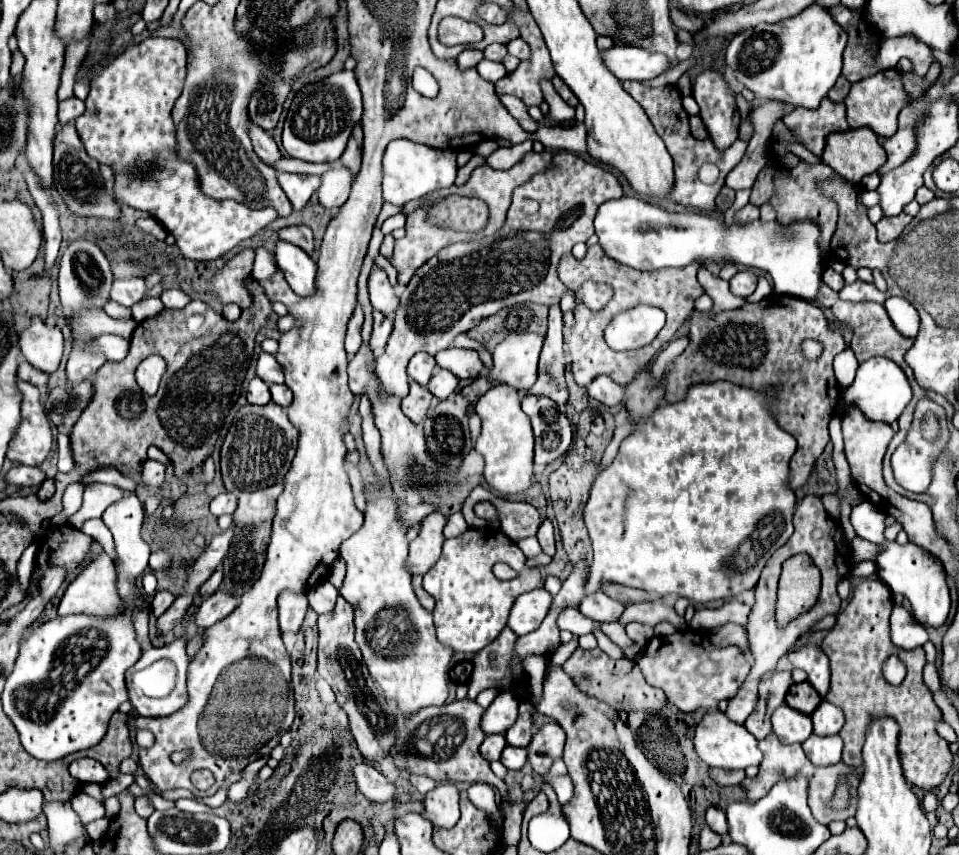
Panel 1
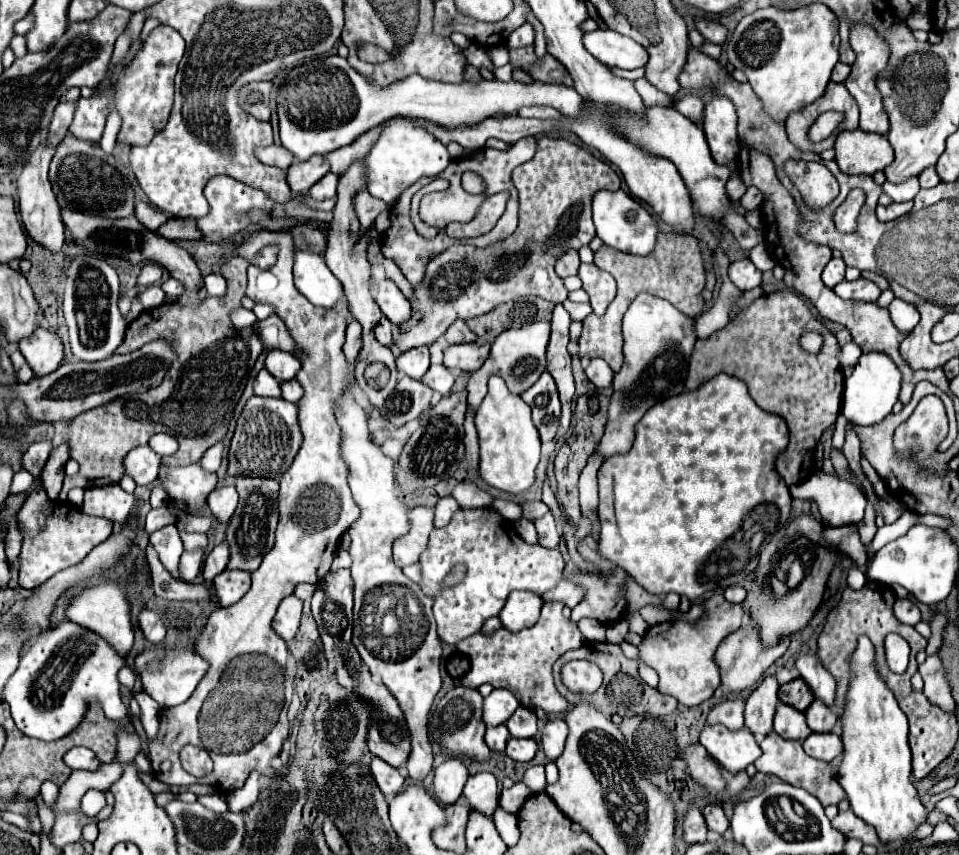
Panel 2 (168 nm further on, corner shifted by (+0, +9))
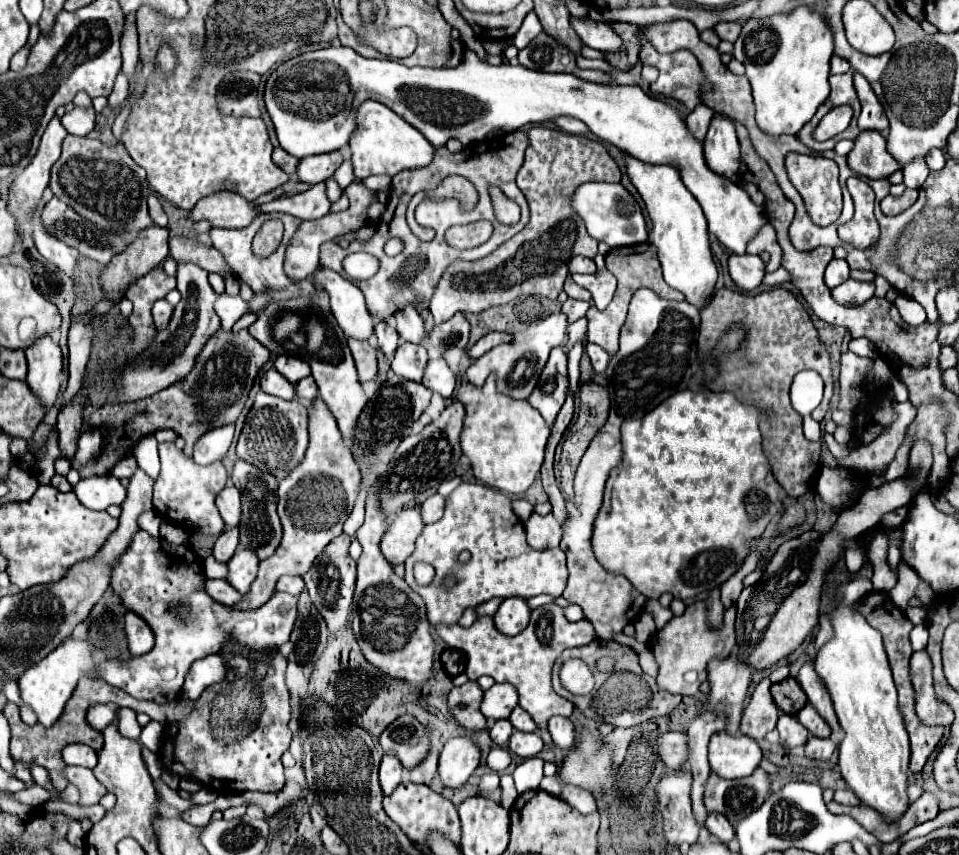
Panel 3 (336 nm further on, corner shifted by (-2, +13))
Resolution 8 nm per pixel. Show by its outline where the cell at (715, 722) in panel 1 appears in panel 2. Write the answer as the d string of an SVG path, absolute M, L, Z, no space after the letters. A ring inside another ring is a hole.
M706 725L700 733L700 743L706 747L708 755L730 773L744 771L762 755L754 735L746 727L730 731L724 729L724 725Z

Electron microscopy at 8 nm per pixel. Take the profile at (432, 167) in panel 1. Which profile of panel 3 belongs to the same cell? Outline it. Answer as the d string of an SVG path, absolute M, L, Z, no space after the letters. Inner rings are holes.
M366 101L358 109L358 129L350 137L350 149L354 175L358 179L366 179L370 175L394 177L404 169L426 167L434 159L436 151L436 147L430 145L430 141L426 141L418 129L414 129L406 119L398 117L398 113L378 101Z

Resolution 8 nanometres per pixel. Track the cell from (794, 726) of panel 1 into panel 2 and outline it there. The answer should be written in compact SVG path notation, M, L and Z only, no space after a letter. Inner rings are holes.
M778 703L774 717L774 731L784 739L794 739L794 741L804 741L812 733L804 721L804 715L784 703Z

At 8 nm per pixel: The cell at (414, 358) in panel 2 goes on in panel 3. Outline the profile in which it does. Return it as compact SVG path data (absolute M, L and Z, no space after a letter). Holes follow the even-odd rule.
M402 343L396 349L396 357L392 359L392 371L402 379L420 381L424 375L426 363L428 363L428 355L422 345Z

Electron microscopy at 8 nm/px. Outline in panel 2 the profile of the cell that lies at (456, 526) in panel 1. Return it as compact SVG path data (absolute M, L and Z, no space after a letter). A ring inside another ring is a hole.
M442 497L434 507L434 527L444 527L452 519L452 513L460 509L454 497Z

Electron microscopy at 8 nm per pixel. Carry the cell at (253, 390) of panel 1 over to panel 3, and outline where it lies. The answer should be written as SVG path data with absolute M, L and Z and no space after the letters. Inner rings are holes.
M268 369L264 373L264 377L260 379L260 387L262 391L270 393L270 395L278 395L282 399L294 399L294 387L292 383L288 383L288 379L284 379L276 369Z

